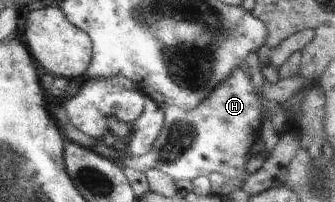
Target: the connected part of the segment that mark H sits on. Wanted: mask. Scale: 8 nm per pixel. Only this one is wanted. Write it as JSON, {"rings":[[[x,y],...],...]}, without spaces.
{"rings":[[[240,68],[235,70],[229,81],[214,89],[198,108],[187,109],[181,105],[165,105],[165,119],[153,147],[142,156],[118,157],[120,167],[132,167],[132,169],[145,173],[149,168],[158,169],[168,175],[173,181],[193,181],[199,176],[210,176],[217,172],[224,176],[225,180],[233,186],[240,186],[248,177],[246,164],[249,161],[253,147],[260,136],[262,127],[262,106],[259,97],[254,91],[249,75]]]}

